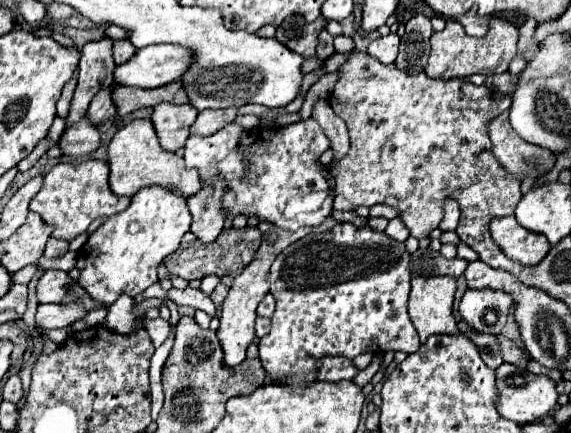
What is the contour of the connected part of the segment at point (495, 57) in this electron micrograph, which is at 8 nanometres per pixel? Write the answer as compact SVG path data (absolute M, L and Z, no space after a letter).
M492 18L488 24L488 34L482 38L472 38L464 32L462 24L456 20L446 20L442 32L434 32L430 38L430 58L426 64L426 74L440 80L464 78L470 74L500 74L506 72L512 58L516 56L518 28L502 18Z

